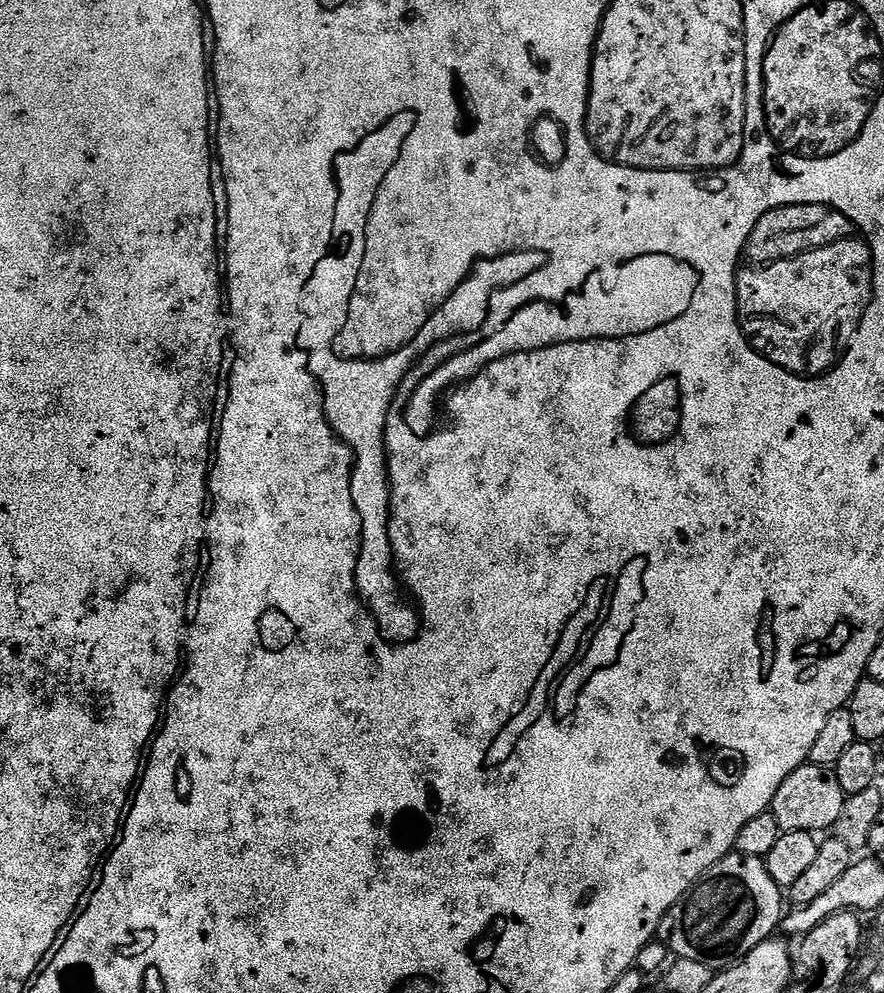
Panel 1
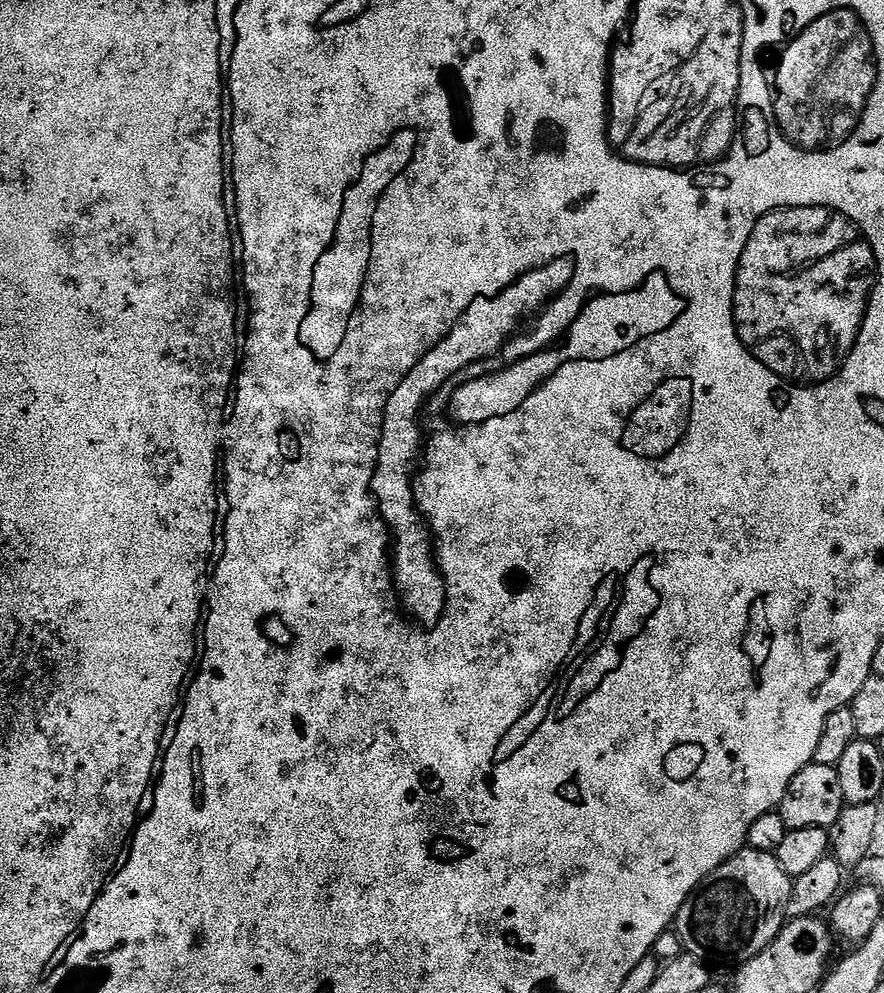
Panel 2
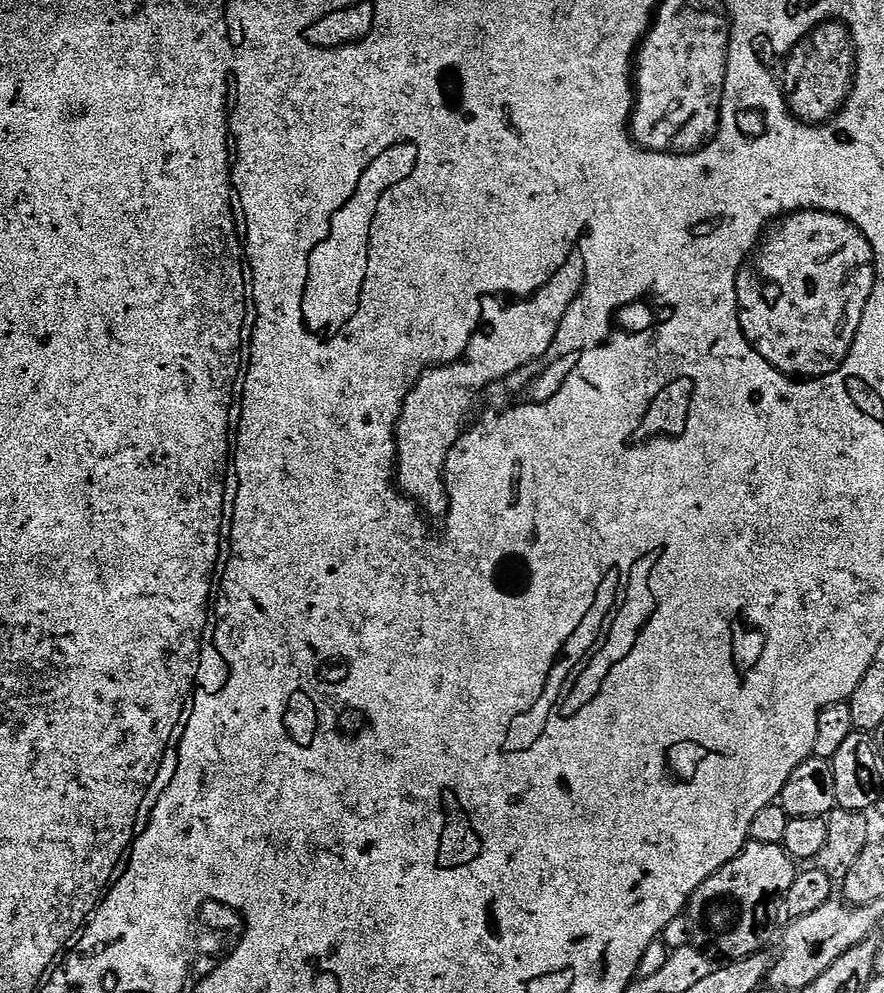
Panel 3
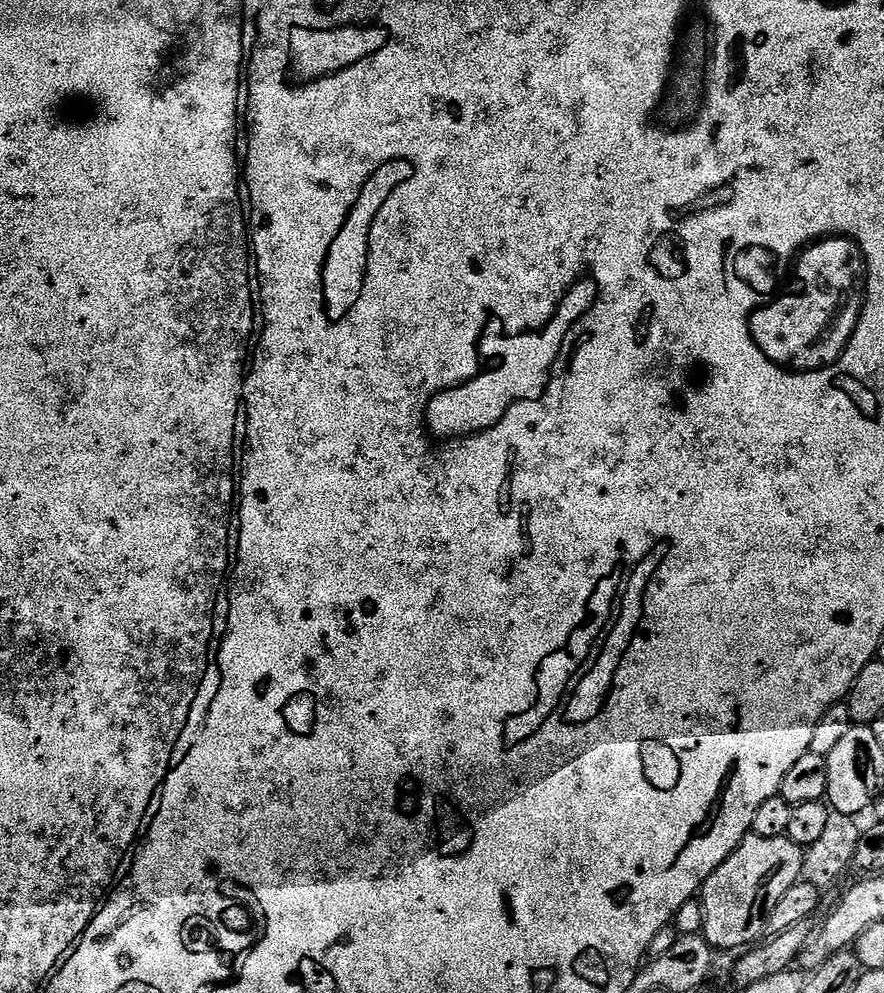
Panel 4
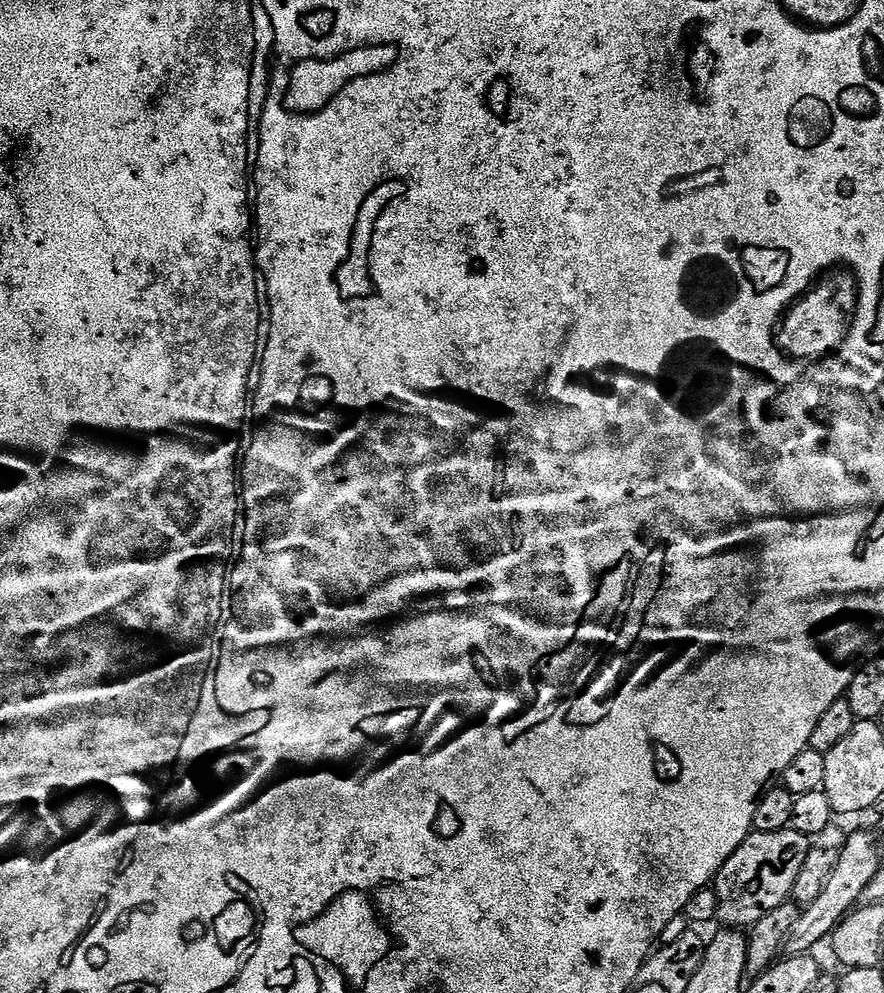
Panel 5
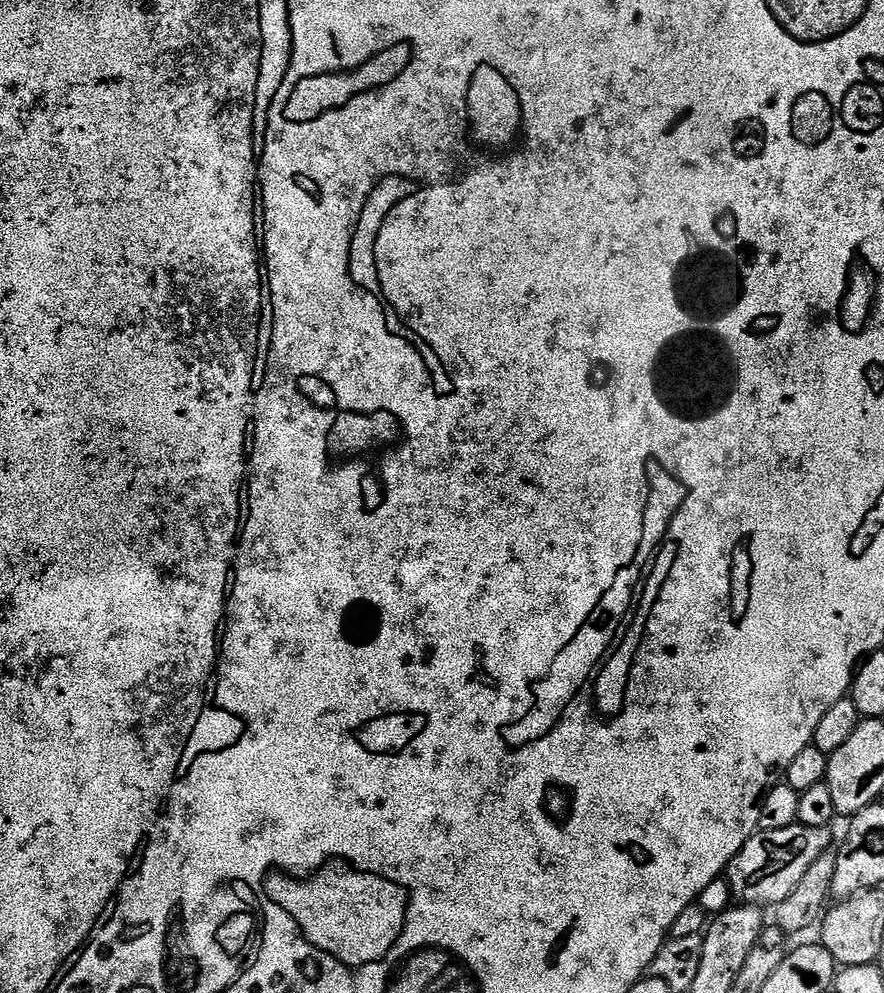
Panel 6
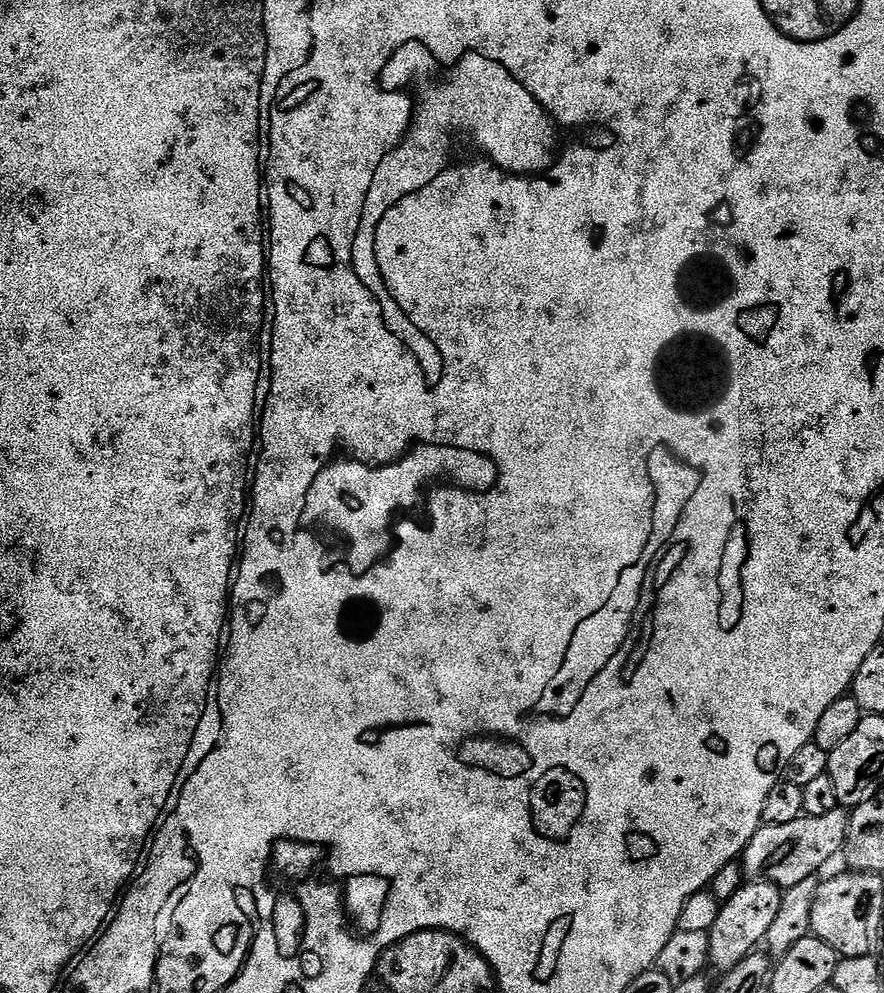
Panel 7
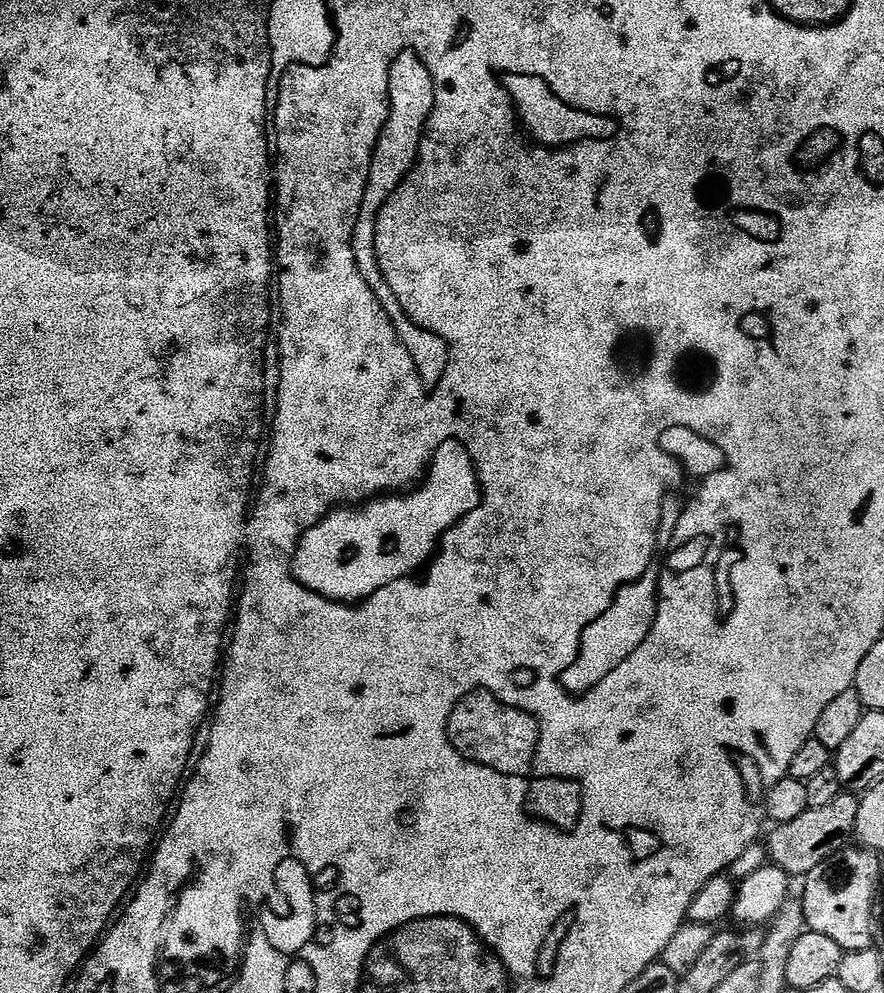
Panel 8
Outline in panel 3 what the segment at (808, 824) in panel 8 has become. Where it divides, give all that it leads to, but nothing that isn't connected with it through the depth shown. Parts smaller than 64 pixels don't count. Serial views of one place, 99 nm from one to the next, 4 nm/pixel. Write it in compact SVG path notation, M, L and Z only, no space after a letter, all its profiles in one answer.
M755 839L745 844L744 849L733 860L726 862L726 866L706 878L706 882L702 882L698 890L694 890L691 900L688 901L686 915L694 925L695 943L713 957L724 956L720 958L725 961L741 960L753 956L755 952L765 951L764 935L768 932L768 907L775 896L776 899L783 897L784 892L790 890L797 871L797 865L781 845L764 844Z

